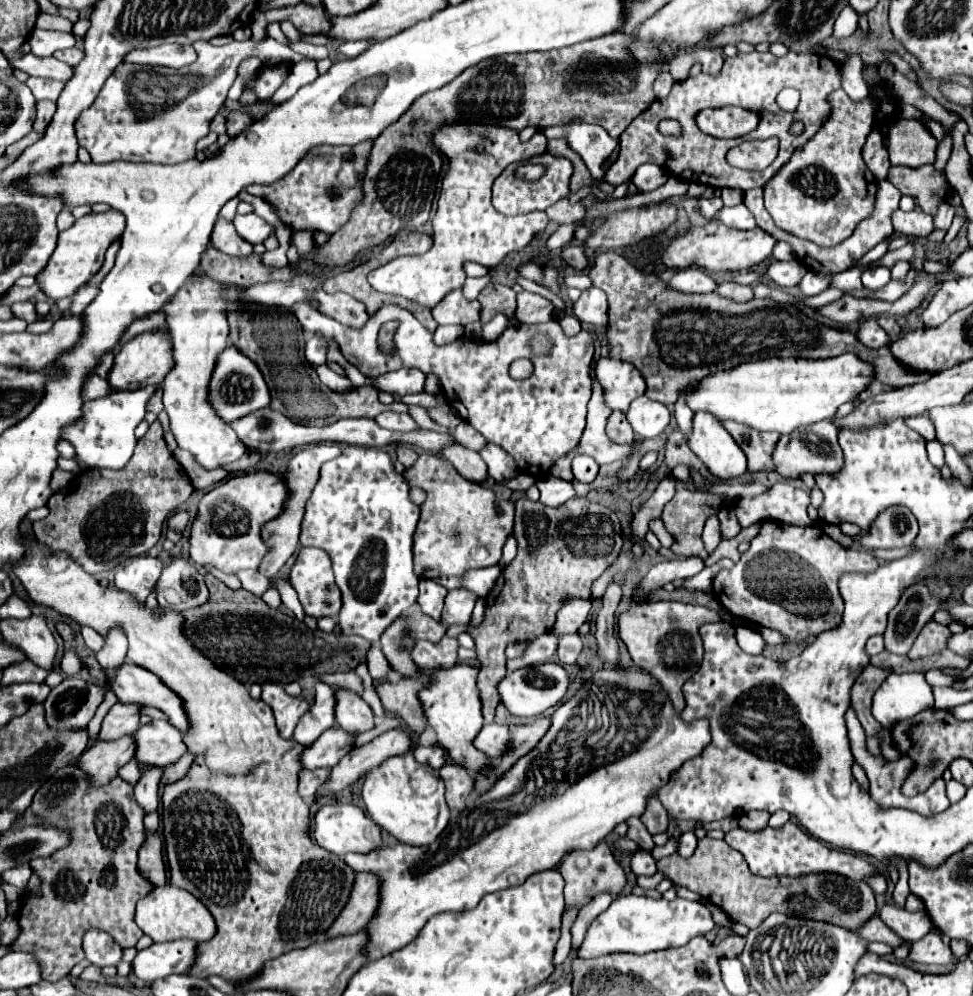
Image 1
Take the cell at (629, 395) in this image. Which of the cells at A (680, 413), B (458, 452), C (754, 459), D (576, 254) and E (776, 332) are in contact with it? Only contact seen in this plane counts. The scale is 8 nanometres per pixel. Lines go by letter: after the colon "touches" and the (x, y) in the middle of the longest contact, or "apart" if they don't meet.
A: apart
B: apart
C: apart
D: apart
E: touches (636, 369)

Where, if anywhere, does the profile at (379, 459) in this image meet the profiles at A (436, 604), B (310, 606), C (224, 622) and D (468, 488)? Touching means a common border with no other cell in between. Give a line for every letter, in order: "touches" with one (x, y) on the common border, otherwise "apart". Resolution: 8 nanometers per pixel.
A: touches (418, 592)
B: touches (332, 571)
C: touches (357, 636)
D: touches (413, 543)

